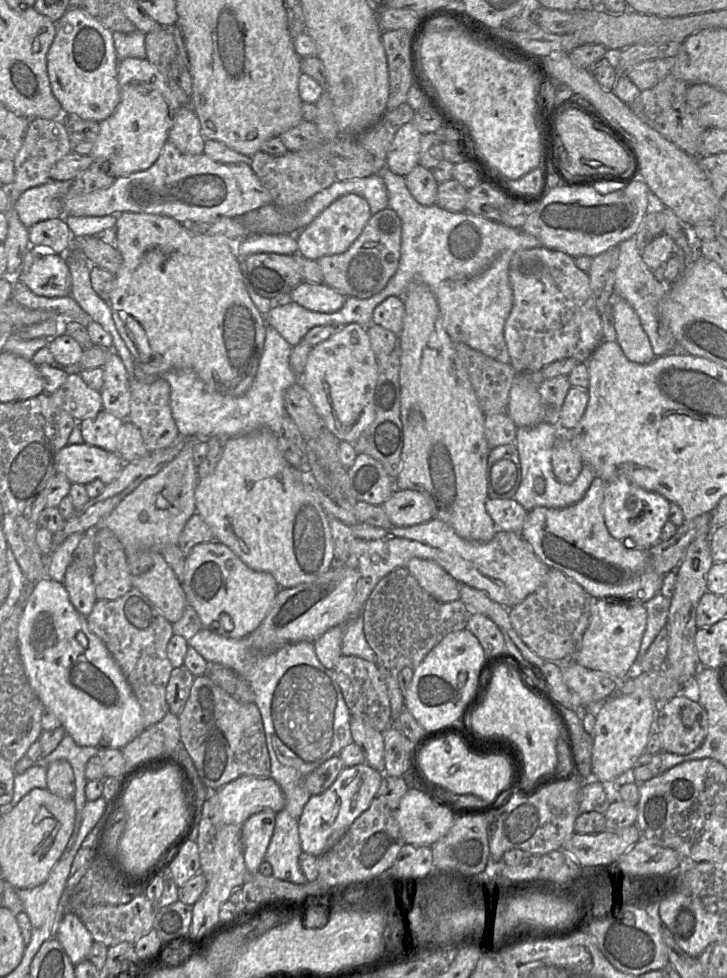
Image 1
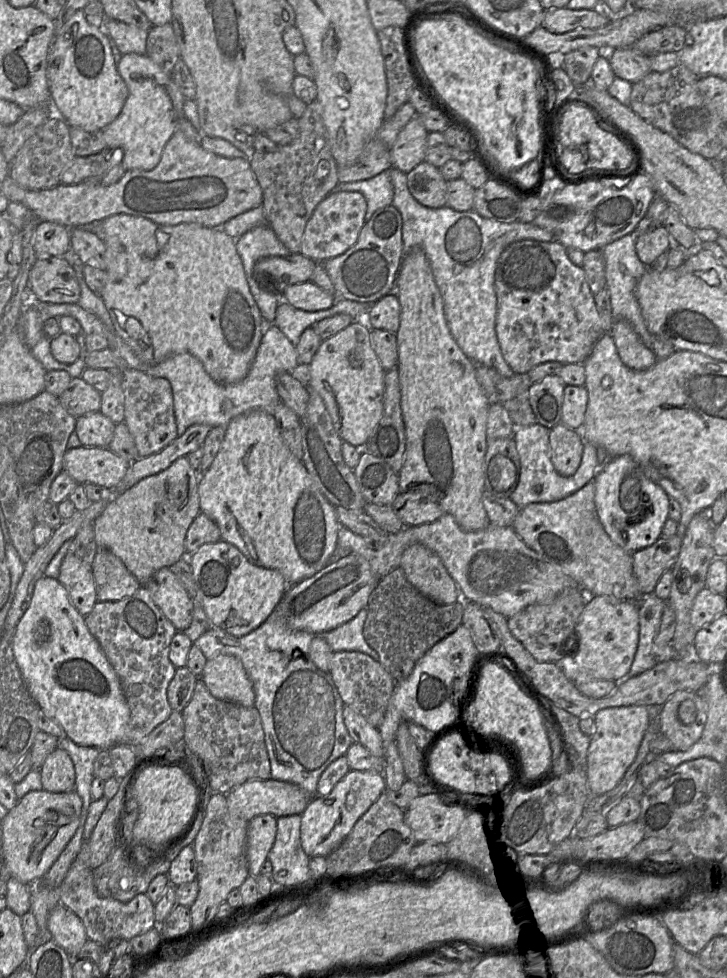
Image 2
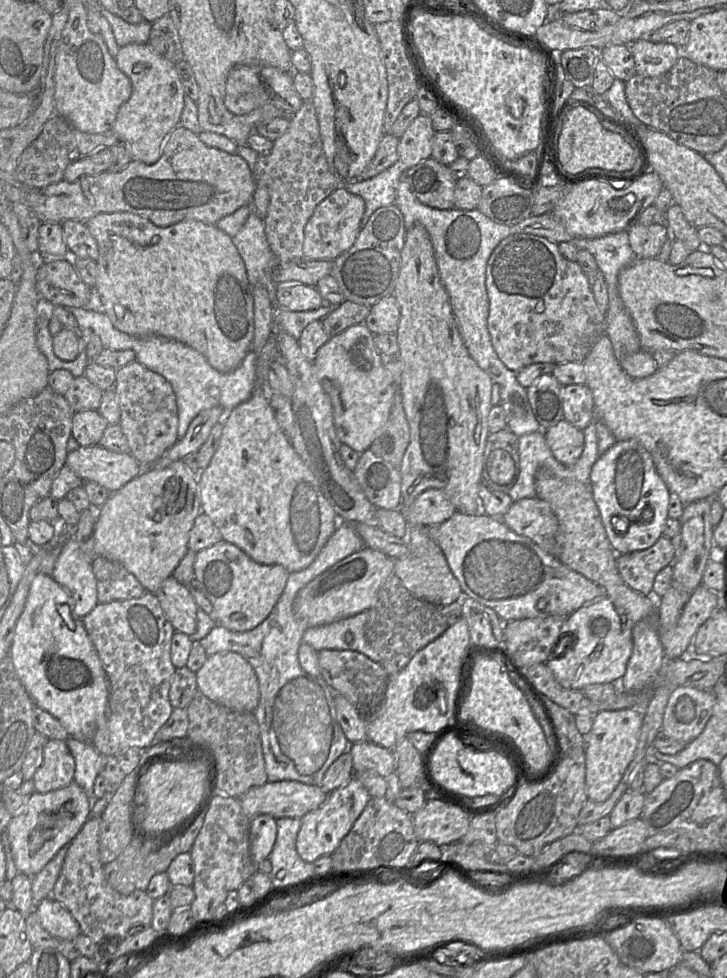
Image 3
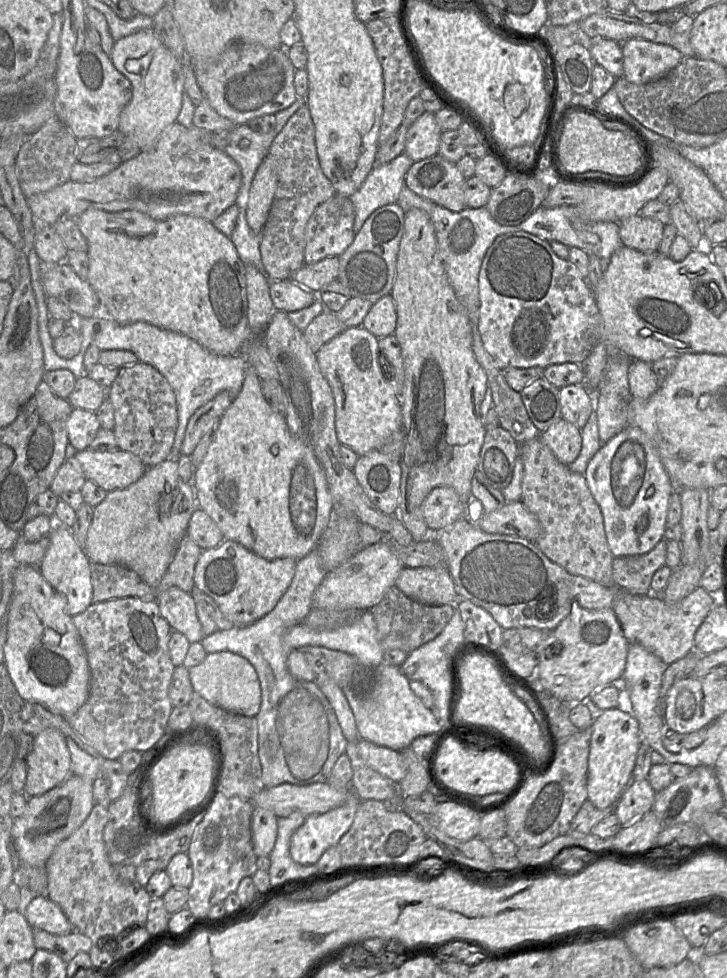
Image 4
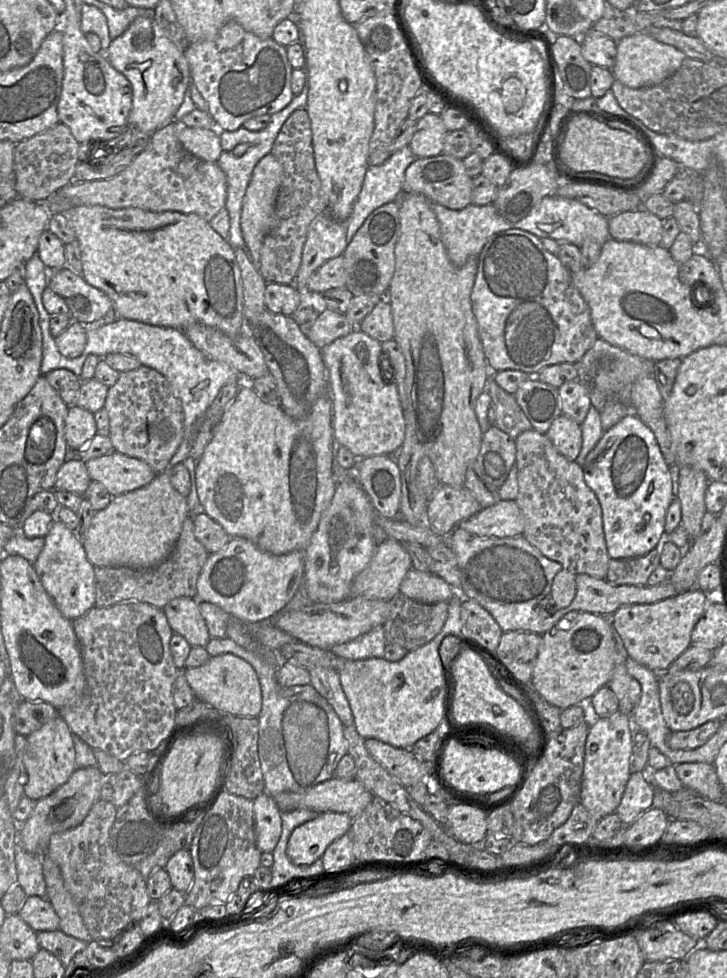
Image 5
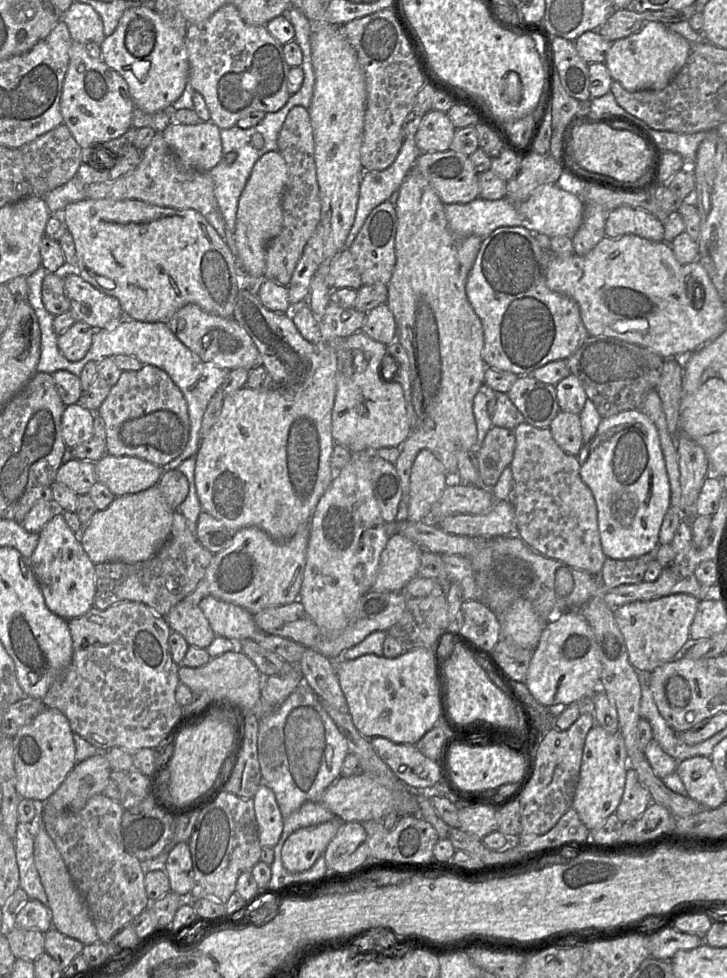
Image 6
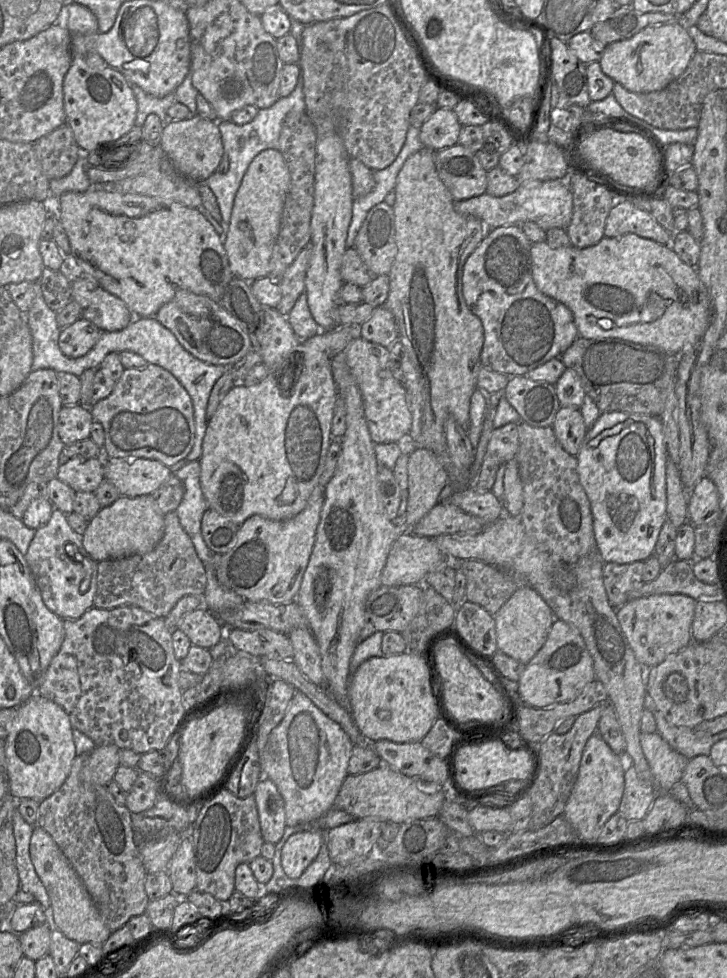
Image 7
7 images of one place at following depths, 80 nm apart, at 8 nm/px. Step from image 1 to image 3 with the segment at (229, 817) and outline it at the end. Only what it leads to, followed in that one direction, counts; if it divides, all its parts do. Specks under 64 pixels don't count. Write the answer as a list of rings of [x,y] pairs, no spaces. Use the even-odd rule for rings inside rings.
[[[281,780],[276,782],[267,781],[263,785],[254,786],[238,799],[244,813],[250,818],[259,814],[268,814],[275,819],[301,818],[306,813],[322,805],[328,794],[318,785],[308,785],[292,780]]]

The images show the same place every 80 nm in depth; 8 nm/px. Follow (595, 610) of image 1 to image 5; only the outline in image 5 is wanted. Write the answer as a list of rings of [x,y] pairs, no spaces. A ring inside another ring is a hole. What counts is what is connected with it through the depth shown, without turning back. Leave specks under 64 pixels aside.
[[[571,611],[541,635],[531,685],[545,701],[564,710],[607,686],[614,667],[614,629],[610,617]]]

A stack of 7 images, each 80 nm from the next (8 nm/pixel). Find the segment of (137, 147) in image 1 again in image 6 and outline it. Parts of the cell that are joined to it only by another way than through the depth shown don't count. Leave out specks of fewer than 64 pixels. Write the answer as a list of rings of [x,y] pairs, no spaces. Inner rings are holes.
[[[147,7],[125,10],[115,31],[103,40],[100,49],[104,63],[126,81],[135,107],[147,114],[158,113],[172,106],[181,97],[189,81],[186,34],[178,33]]]

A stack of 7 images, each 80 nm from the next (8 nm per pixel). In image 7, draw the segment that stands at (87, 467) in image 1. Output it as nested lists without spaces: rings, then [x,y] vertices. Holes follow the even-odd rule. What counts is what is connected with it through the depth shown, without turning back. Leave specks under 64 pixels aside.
[[[143,458],[104,459],[104,464],[105,481],[127,497],[151,495],[172,475],[169,467]]]

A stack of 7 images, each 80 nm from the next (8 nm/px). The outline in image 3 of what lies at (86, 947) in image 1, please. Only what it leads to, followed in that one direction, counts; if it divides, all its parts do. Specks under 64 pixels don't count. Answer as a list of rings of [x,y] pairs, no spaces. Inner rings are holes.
[[[46,898],[34,907],[41,926],[52,936],[70,940],[81,934],[81,929],[71,913],[58,901]]]

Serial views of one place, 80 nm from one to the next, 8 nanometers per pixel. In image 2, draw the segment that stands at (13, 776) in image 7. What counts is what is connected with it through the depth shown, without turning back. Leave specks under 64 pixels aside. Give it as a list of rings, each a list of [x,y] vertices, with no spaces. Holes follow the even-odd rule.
[[[57,747],[39,768],[42,790],[52,793],[75,790],[75,768],[69,754]]]

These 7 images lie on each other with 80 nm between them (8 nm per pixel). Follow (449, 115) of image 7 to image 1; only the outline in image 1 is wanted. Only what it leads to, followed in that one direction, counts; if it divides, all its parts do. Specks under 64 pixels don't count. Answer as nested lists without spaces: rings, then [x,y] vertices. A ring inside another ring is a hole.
[[[414,123],[404,124],[395,134],[386,157],[386,167],[406,177],[418,164],[422,133]]]

